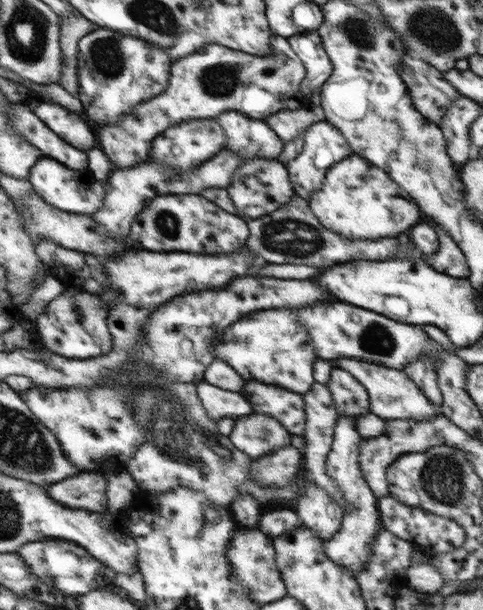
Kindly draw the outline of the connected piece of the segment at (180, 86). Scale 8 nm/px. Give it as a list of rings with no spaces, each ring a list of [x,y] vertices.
[[[273,35],[271,44],[273,53],[265,57],[211,43],[198,53],[175,59],[163,93],[139,104],[115,123],[97,126],[99,147],[109,156],[115,169],[122,170],[146,163],[153,141],[167,128],[183,121],[210,120],[223,112],[235,111],[265,120],[283,109],[299,109],[302,82],[306,80],[305,63],[288,38]]]

